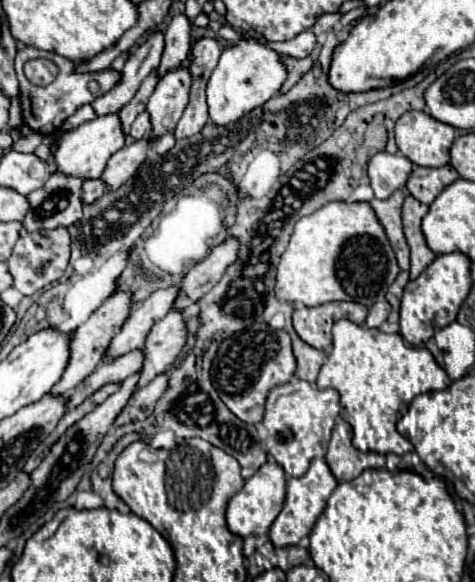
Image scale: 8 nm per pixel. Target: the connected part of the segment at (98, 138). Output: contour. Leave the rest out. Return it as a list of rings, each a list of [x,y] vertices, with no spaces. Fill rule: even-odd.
[[[106,114],[106,116],[96,116],[90,122],[84,122],[82,126],[66,132],[62,138],[56,142],[54,158],[58,164],[58,170],[68,174],[68,176],[78,176],[78,178],[100,178],[108,158],[118,152],[126,144],[126,136],[120,126],[120,116],[118,114]]]

